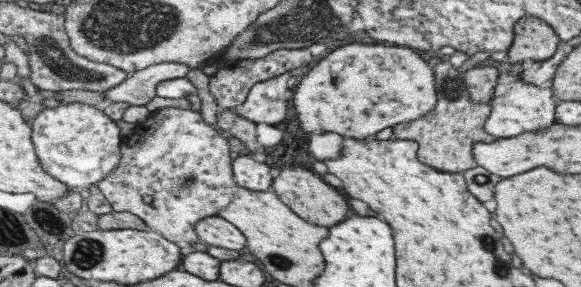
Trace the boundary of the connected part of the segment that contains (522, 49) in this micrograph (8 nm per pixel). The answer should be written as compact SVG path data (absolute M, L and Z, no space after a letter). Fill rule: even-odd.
M523 16L513 24L513 40L506 50L505 59L510 63L521 62L525 58L544 61L553 55L559 41L545 21Z

